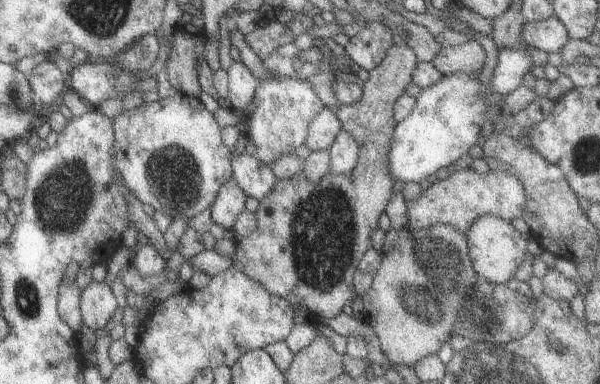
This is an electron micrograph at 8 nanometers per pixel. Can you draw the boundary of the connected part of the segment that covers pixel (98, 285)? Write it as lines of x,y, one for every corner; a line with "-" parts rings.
108,280
102,282
91,281
80,290
80,319
82,323
96,331
108,328
111,315
115,312
115,297
111,293

